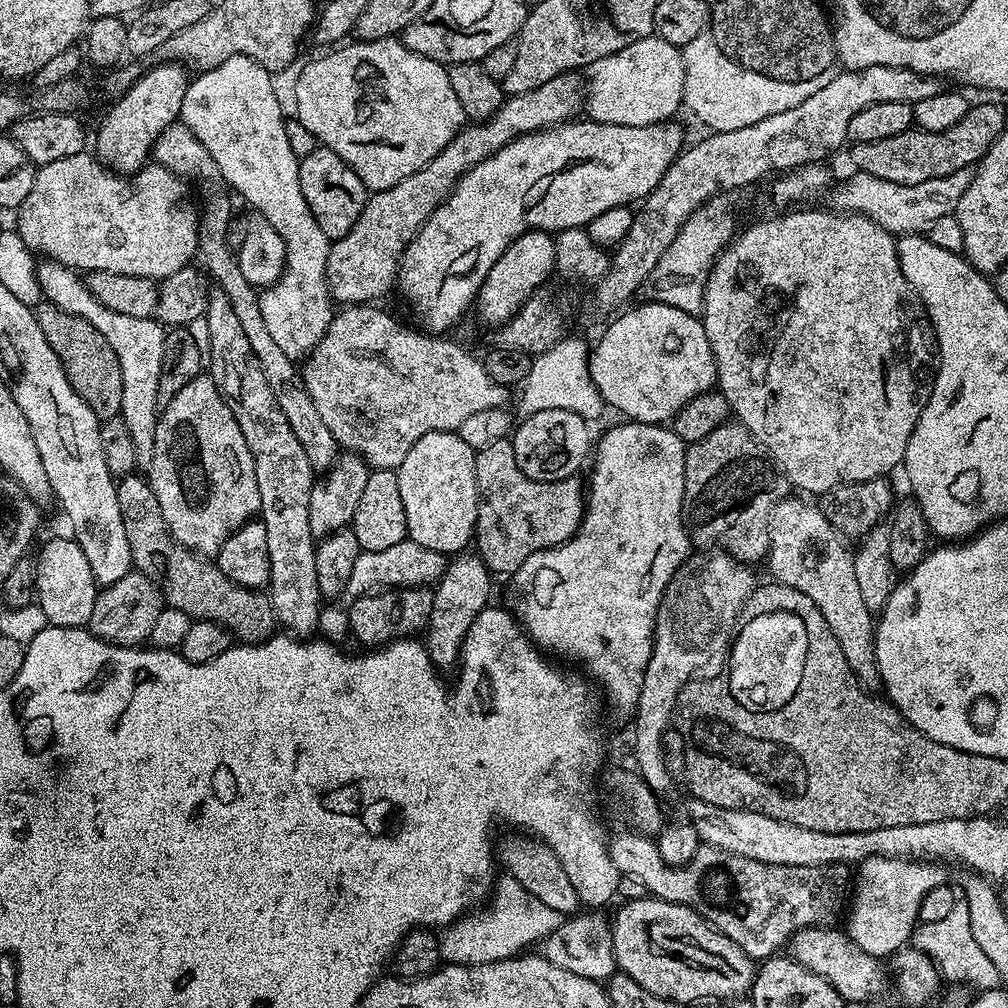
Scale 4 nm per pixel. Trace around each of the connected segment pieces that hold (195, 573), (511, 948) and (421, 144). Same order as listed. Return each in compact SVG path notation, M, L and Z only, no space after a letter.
M143 475L119 477L116 493L122 526L126 526L126 538L130 542L133 569L146 574L160 587L167 607L182 610L182 614L193 620L218 622L242 644L260 644L273 636L278 621L271 599L263 591L230 582L211 559L179 544L168 532L158 498L154 498L154 490Z
M504 878L495 885L486 906L469 911L439 933L440 958L449 964L489 964L521 955L531 944L539 945L555 930L561 913L538 902L514 879Z
M400 38L357 39L356 44L352 43L325 51L328 52L325 56L310 61L301 70L296 80L294 116L314 134L317 142L334 150L334 154L362 178L369 193L381 192L422 170L422 166L433 160L465 127L466 117L445 65L414 54Z

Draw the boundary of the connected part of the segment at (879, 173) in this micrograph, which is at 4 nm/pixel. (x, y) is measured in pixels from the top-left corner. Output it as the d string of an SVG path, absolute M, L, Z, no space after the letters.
M973 103L966 118L958 126L950 126L950 130L924 132L913 126L907 132L894 134L894 138L852 144L847 152L852 159L851 167L857 172L874 174L874 178L886 178L886 182L898 182L902 186L918 186L918 182L946 178L954 170L979 164L1005 127L1004 112L998 105Z

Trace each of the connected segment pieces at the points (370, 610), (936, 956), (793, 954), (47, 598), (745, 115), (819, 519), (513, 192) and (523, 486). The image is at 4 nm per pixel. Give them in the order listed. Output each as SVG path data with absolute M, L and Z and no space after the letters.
M431 587L385 588L357 596L347 605L349 630L358 643L368 650L375 650L392 643L423 633L430 622L430 610L434 607L434 591Z
M965 900L956 901L949 915L940 921L920 924L913 931L912 942L917 949L932 958L941 975L951 983L965 983L979 991L1001 985L997 967L983 953L982 946L978 945L978 940L974 937L969 904Z
M817 926L814 928L803 928L792 935L786 945L786 952L791 959L796 960L806 970L818 974L849 1005L860 1004L863 1000L872 1000L884 988L884 983L889 983L890 976L882 965L881 957L866 954L862 946L858 946L848 937L847 931L836 929L836 926Z
M74 538L68 540L52 540L40 552L40 557L35 557L36 569L36 594L35 603L46 614L49 625L57 628L83 628L88 623L90 614L94 614L94 602L98 585L94 574L90 570L90 562L86 562L86 554L82 554L82 546Z
M710 34L694 38L694 42L684 45L682 51L684 53L683 107L689 108L712 132L742 130L742 126L754 126L754 122L762 122L762 118L770 118L770 114L782 114L782 110L791 110L794 106L798 106L798 102L806 102L810 94L815 94L818 90L822 90L822 86L827 86L833 75L831 71L826 71L802 82L786 82L770 78L766 74L758 74L754 70L744 68L726 54L722 54L722 50L718 50Z
M785 498L778 502L770 522L770 546L766 557L766 565L772 571L771 579L778 584L785 584L810 598L818 610L822 610L822 618L830 626L834 638L838 638L838 646L842 646L842 654L846 654L846 662L850 662L850 670L858 677L865 689L872 690L880 684L880 671L876 661L876 629L874 614L866 610L865 602L858 587L852 561L853 549L849 541L841 536L840 531L826 518L826 514L811 499L792 500Z
M580 119L514 138L475 164L420 227L400 259L398 292L400 288L401 294L408 299L413 314L420 319L421 329L432 334L444 334L447 328L454 327L463 318L464 311L475 305L482 282L486 274L490 274L490 266L502 258L506 246L510 246L514 238L527 232L555 234L567 228L582 228L614 206L631 205L631 200L643 201L654 186L662 182L666 170L686 144L684 132L676 122L643 128Z
M505 438L498 442L493 442L491 446L486 446L481 452L476 453L476 489L478 490L478 518L476 519L476 534L474 537L475 547L478 549L478 555L484 561L488 571L493 574L511 574L518 570L518 566L522 566L522 562L526 562L526 558L530 558L530 554L534 554L538 550L546 550L553 548L559 544L565 544L569 538L575 536L580 529L580 520L584 516L586 507L586 488L583 483L579 484L579 479L576 476L567 476L564 480L535 480L526 474L522 474L522 470L518 466L518 462L514 458L514 450L512 449L511 439Z

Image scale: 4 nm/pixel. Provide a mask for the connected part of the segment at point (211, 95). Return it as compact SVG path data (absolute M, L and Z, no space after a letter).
M226 58L222 66L199 73L189 83L186 98L182 98L180 120L210 150L210 158L218 162L229 189L248 200L249 209L264 216L286 242L286 266L278 282L260 292L260 306L274 342L291 360L300 362L328 333L334 315L326 278L326 258L332 245L314 214L310 214L306 198L302 198L300 160L290 150L284 125L286 113L272 80L273 73L258 66L254 58Z

